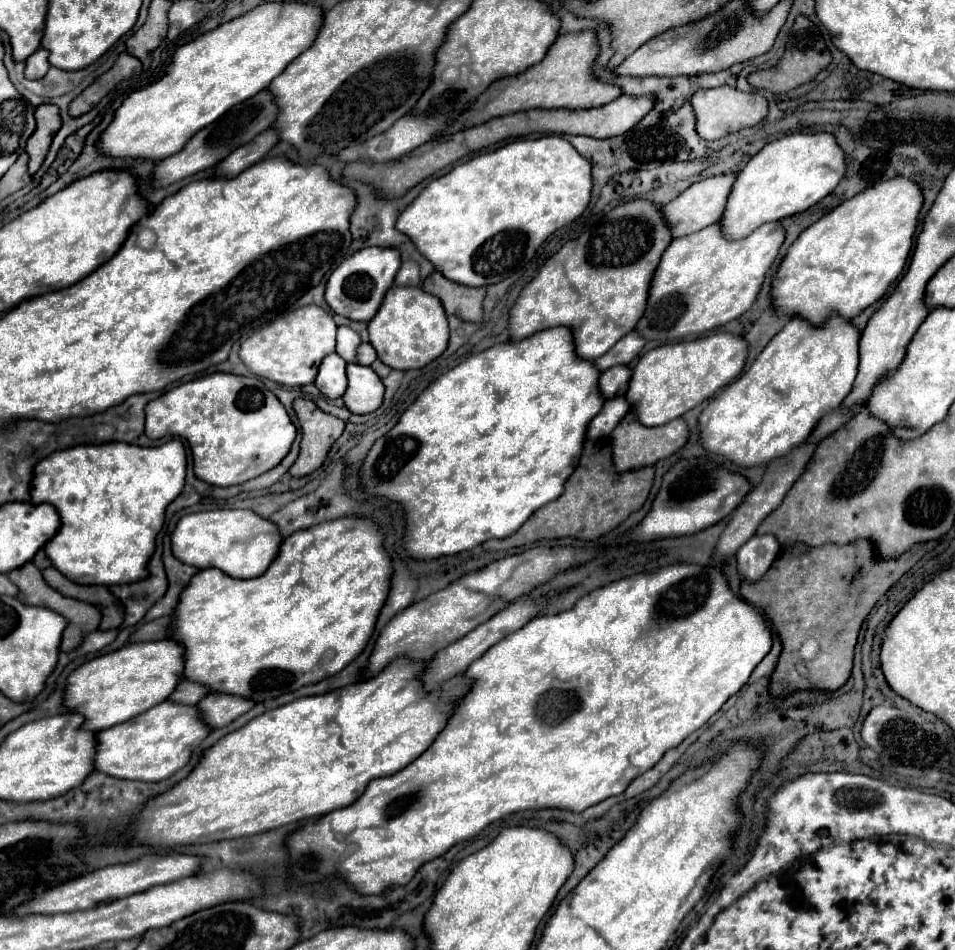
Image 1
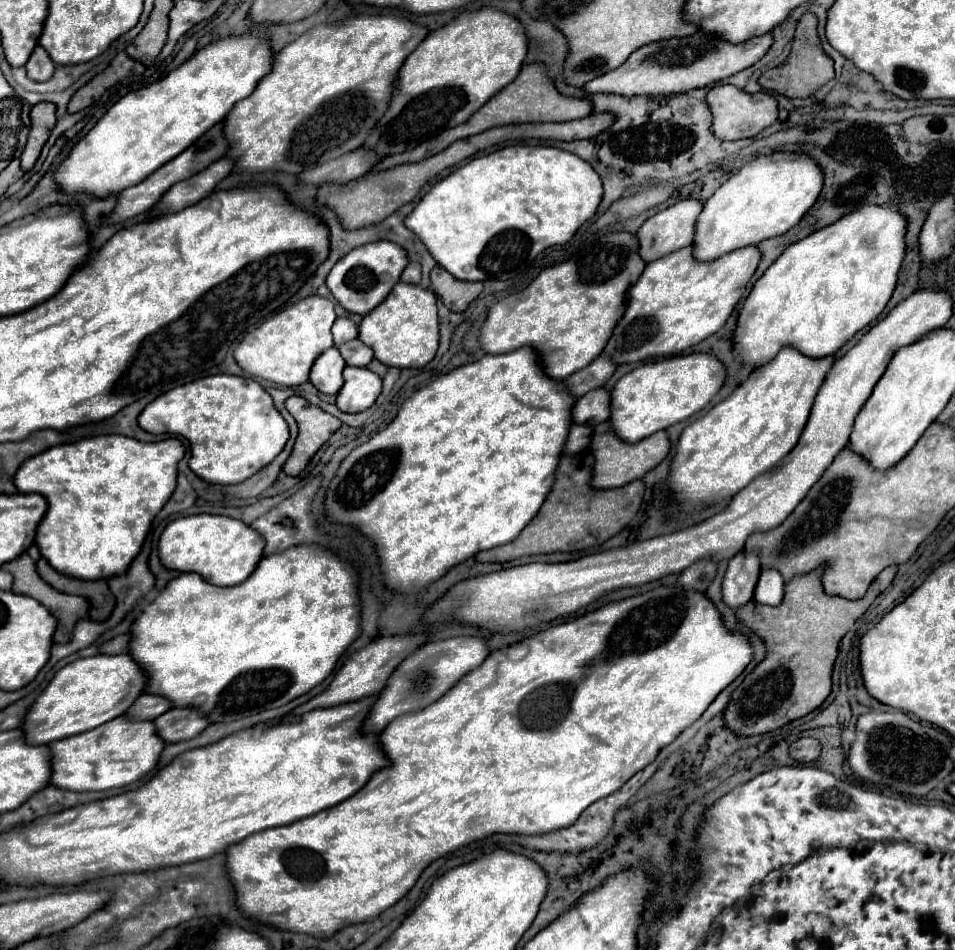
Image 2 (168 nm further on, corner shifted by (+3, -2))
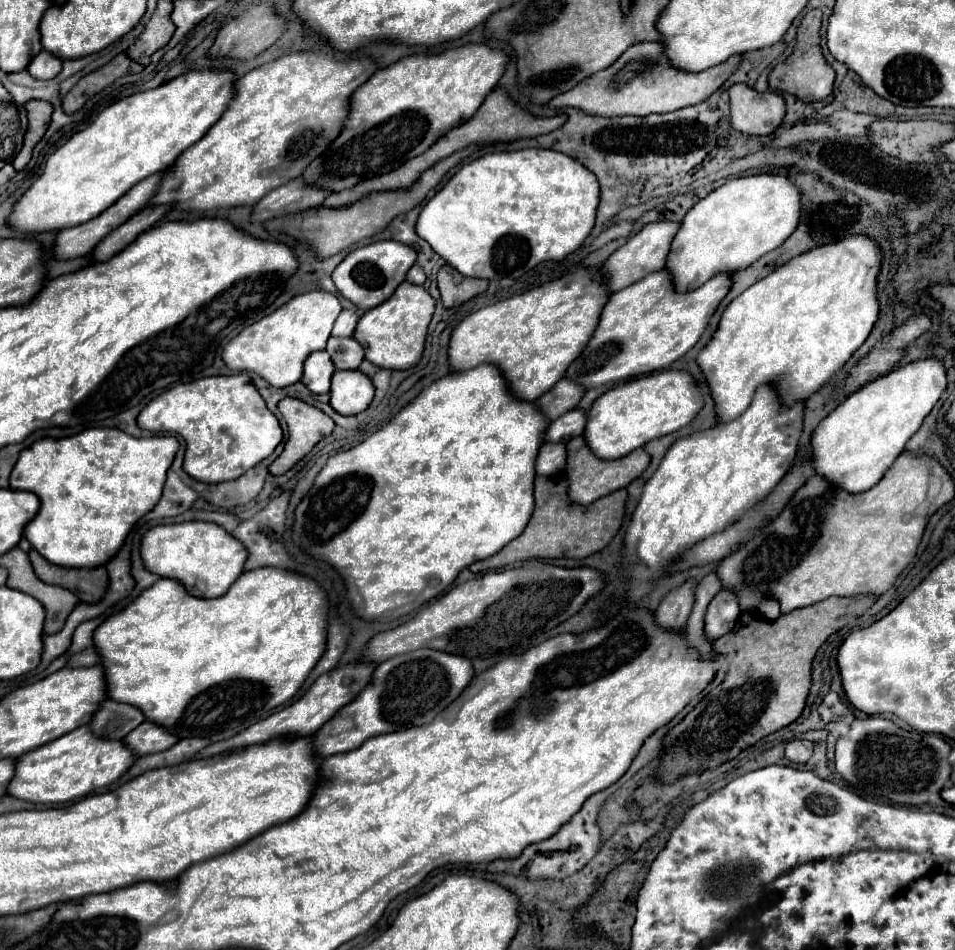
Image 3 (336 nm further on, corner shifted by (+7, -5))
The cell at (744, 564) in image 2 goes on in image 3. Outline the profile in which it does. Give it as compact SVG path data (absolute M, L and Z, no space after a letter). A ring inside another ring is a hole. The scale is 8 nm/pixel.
M721 589L709 603L709 609L705 615L705 635L713 641L719 639L727 631L731 631L739 613L741 609L737 603L737 595L733 595L733 591L729 589Z

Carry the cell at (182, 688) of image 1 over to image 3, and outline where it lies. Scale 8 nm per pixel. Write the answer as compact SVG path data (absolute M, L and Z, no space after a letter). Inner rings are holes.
M107 699L101 703L101 709L93 715L89 727L99 737L125 739L125 735L133 731L137 725L141 725L143 721L145 721L145 715L141 709Z

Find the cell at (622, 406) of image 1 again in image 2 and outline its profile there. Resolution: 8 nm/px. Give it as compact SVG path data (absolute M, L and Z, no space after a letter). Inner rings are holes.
M573 424L571 430L569 430L569 436L567 436L565 444L563 444L563 456L587 450L589 448L589 436L591 436L591 428L589 426L577 428L577 424Z

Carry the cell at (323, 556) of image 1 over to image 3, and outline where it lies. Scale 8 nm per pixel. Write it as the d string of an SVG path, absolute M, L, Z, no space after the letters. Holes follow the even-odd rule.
M259 567L257 571L245 571L225 595L215 599L193 597L179 581L159 579L153 587L143 591L135 599L135 603L131 603L127 609L119 611L117 615L111 615L103 625L99 625L93 639L95 639L95 647L103 657L103 667L109 681L109 699L135 705L145 713L147 721L163 725L165 729L173 731L173 735L177 737L205 737L237 725L249 725L251 721L257 719L257 715L259 719L263 719L275 707L289 701L301 689L301 685L305 683L305 679L309 677L309 673L313 671L313 667L317 665L317 661L323 657L327 649L327 627L329 627L327 617L329 617L329 597L327 591L317 581L313 581L311 577L303 577L301 573L295 571L281 571L279 567Z

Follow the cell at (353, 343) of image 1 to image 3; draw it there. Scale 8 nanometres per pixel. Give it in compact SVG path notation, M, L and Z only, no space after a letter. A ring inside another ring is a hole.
M341 311L339 317L335 319L335 325L333 325L331 335L333 335L333 337L353 337L357 319L359 319L359 317L355 315L355 311Z

